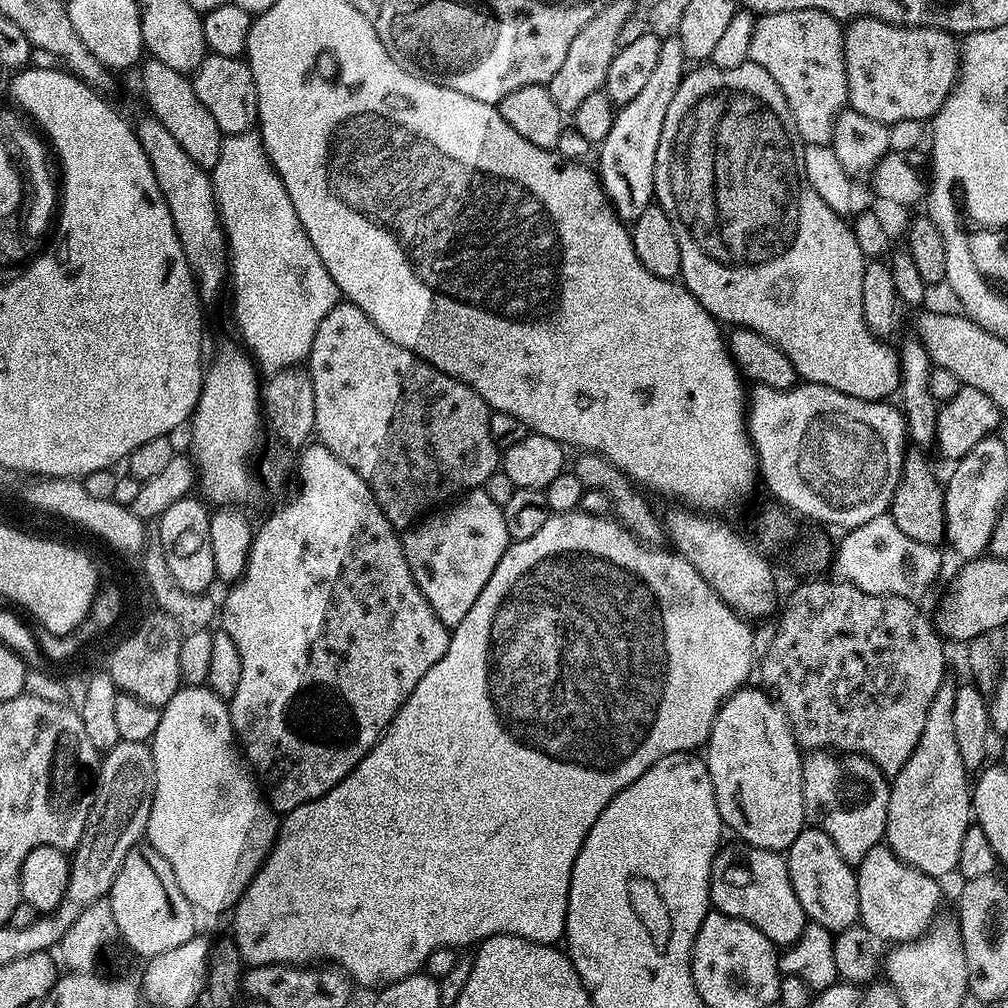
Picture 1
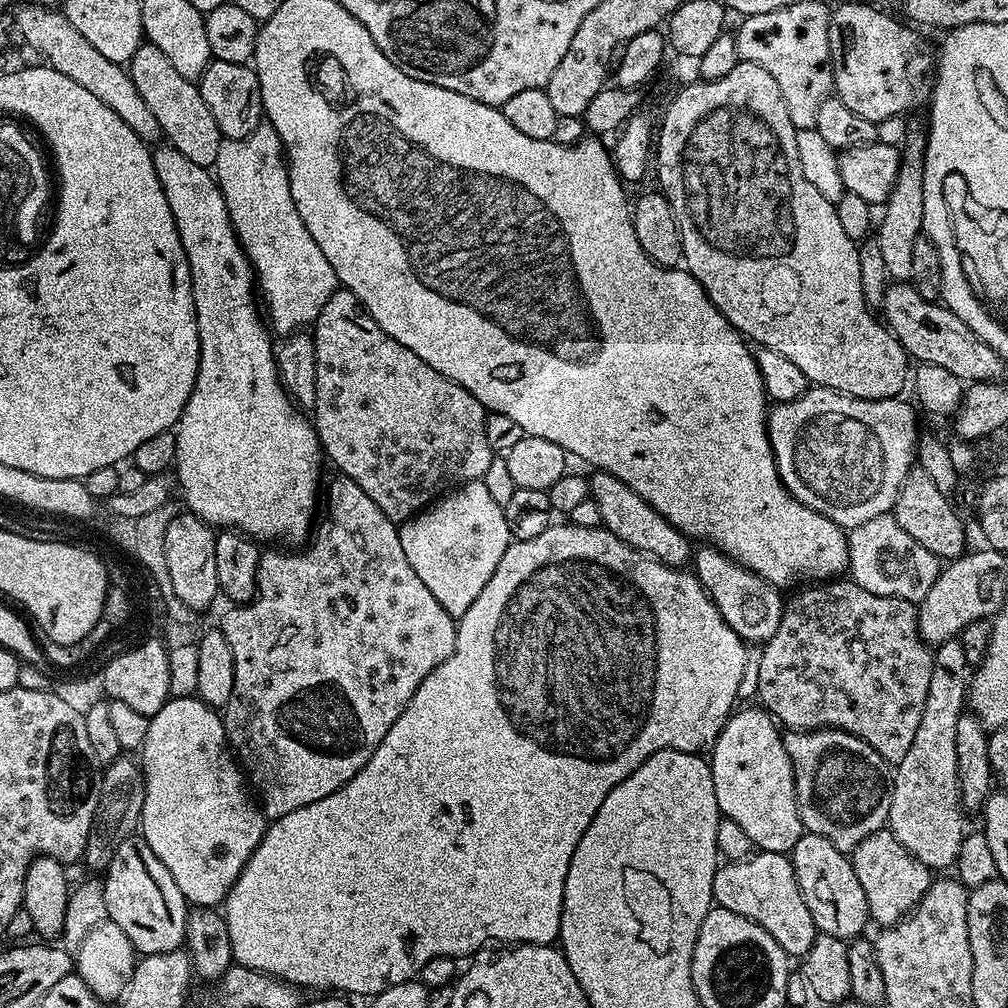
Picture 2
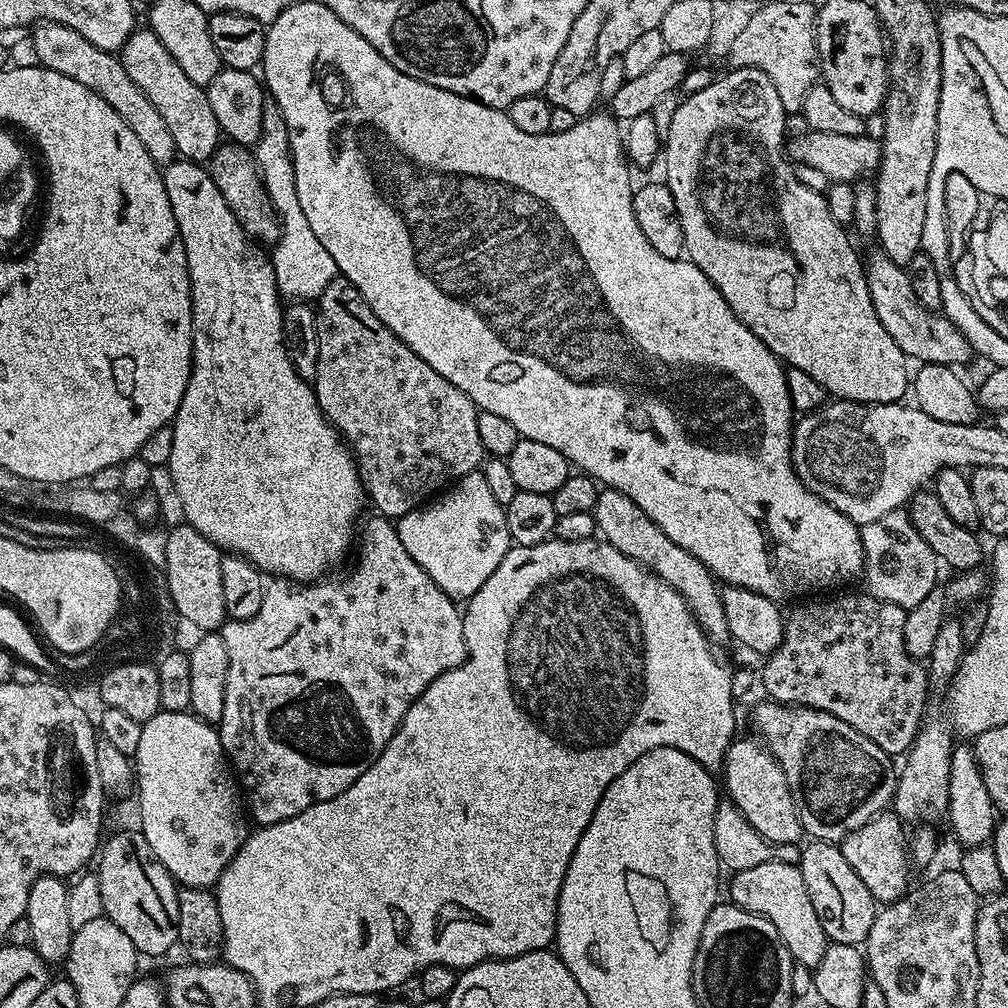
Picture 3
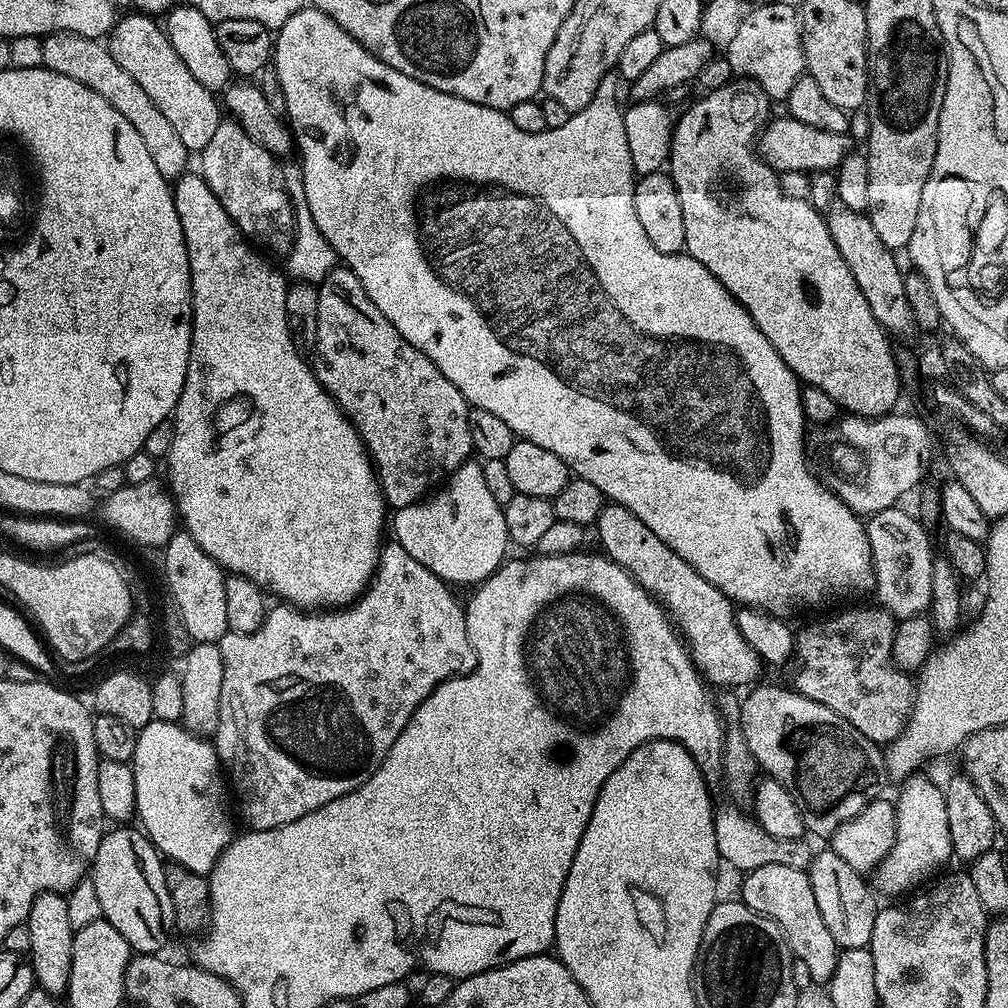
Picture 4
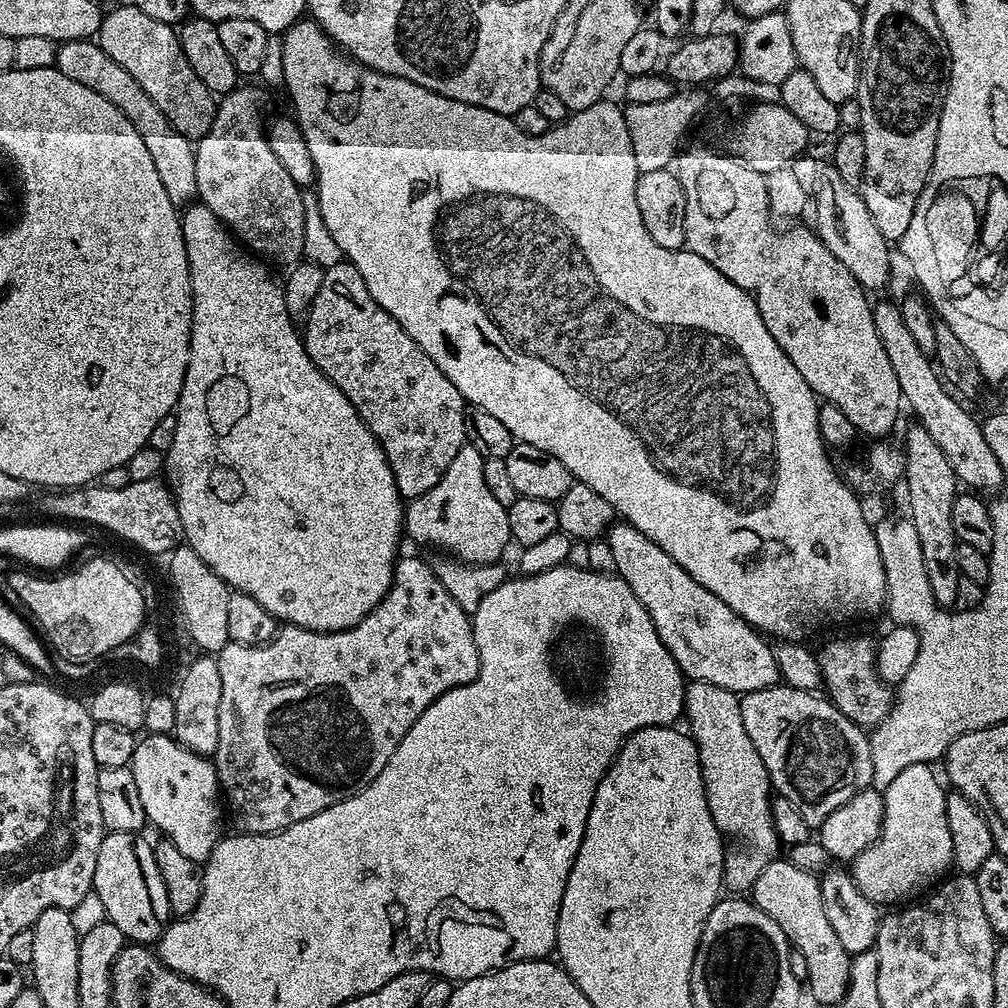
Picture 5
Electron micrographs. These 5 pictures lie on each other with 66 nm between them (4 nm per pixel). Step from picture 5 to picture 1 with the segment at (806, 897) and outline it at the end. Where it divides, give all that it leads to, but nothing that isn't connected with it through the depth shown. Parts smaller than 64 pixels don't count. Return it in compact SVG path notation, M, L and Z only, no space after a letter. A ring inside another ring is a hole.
M721 847L714 858L710 874L711 907L727 916L750 922L766 934L771 944L793 944L804 932L806 917L790 882L787 859L781 853L765 848L739 847Z

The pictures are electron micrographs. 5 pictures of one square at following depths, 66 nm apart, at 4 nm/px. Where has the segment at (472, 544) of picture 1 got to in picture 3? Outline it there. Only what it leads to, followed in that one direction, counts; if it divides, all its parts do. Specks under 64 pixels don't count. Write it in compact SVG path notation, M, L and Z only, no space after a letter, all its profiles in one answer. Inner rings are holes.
M480 470L466 474L435 498L399 517L395 525L406 554L457 602L472 597L513 547L510 530L506 530L504 505L494 499Z

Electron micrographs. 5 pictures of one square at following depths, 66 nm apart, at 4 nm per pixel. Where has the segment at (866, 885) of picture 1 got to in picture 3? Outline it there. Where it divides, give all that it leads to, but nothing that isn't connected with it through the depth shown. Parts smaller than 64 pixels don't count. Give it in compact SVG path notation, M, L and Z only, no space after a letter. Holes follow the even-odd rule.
M885 810L870 822L866 822L866 826L854 830L838 844L846 862L854 866L854 874L858 874L862 882L866 882L866 890L870 890L872 897L881 905L893 904L894 901L901 900L910 888L910 883L908 884L910 848L906 843L904 828L906 828L905 821L901 820L895 811Z

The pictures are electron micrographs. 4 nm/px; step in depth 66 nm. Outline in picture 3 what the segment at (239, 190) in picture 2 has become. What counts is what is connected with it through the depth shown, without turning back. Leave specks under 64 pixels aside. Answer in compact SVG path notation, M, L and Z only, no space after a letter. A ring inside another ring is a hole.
M265 95L264 97L262 136L254 146L254 155L258 161L264 188L280 218L280 238L270 252L274 278L280 295L288 302L319 301L326 286L330 286L332 279L338 275L336 263L334 258L330 258L330 254L326 254L326 246L318 242L314 230L310 230L310 222L306 222L306 214L302 214L302 206L298 202L298 186L294 182L292 151L288 145L286 122L273 96Z

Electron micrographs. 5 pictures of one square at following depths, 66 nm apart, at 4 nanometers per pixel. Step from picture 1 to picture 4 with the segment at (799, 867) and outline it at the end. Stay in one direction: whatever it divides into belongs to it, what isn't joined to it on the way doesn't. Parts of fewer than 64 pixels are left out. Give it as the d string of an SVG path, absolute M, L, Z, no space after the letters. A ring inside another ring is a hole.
M831 850L817 851L806 871L810 878L810 890L814 890L818 911L822 913L822 922L826 922L826 930L830 930L836 945L841 949L869 947L878 911L878 896L870 887L869 881Z

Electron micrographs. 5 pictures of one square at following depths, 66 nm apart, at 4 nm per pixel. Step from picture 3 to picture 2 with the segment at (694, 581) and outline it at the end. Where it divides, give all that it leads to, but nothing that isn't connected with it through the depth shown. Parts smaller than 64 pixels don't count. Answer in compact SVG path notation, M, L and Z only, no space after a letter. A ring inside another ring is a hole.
M593 471L588 476L588 490L590 498L598 502L603 527L634 550L643 552L644 555L651 556L653 560L659 560L670 568L683 569L687 565L684 563L693 559L694 548L689 537L683 536L672 523L662 518L662 514L658 514L658 510L654 510L650 502L634 494L634 490L630 490L630 486L622 482L622 478L614 478L614 474L609 472Z

